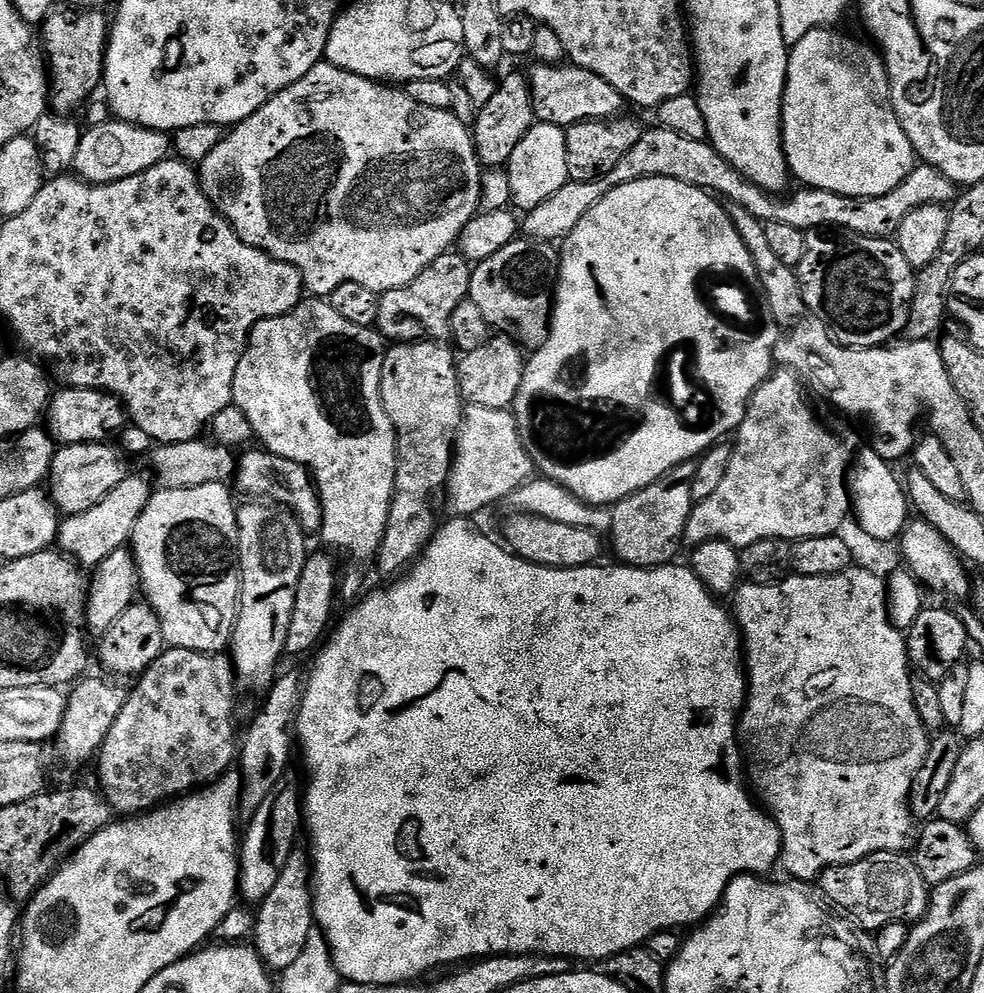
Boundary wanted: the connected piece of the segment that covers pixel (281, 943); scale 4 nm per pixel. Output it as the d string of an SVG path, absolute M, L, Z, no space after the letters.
M303 850L292 852L274 890L270 890L270 894L255 913L254 947L273 973L283 974L290 966L294 966L298 958L302 958L302 950L306 950L306 942L314 930L313 883L309 853Z

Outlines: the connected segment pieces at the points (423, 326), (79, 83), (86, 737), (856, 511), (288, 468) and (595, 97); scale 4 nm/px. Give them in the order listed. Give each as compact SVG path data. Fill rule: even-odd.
M458 252L440 255L410 286L385 292L379 297L376 306L377 329L392 342L409 341L410 334L426 334L428 338L446 336L455 307L468 297L471 278L472 266L464 256Z
M84 10L79 13L80 17L77 18L76 24L68 16L59 16L59 14L53 15L51 19L43 25L42 31L44 31L44 36L42 32L42 52L46 57L46 71L50 77L50 108L53 113L56 114L72 114L75 108L80 108L84 104L84 100L88 100L92 96L92 91L95 88L99 89L101 87L102 81L104 79L104 54L108 51L108 33L110 31L110 20L109 17L104 17L105 13L100 10Z
M84 678L71 689L64 709L64 721L60 734L54 741L54 747L60 751L60 756L68 764L84 764L88 759L99 753L104 745L104 739L110 734L114 722L120 714L126 701L126 692L115 688L107 679L88 680ZM76 688L76 689L75 689Z
M866 450L857 455L850 470L848 489L852 503L852 512L862 528L877 540L895 541L903 535L910 522L912 507L903 483L894 474L891 463L884 460L879 451Z
M245 451L243 453L245 456L239 457L234 477L235 487L237 489L240 487L253 501L275 502L277 505L291 510L300 519L300 524L304 527L305 533L319 533L324 527L324 514L320 494L312 479L312 473L294 462L275 456L273 452L259 451Z
M571 62L563 64L537 63L536 69L527 77L532 90L534 114L537 121L556 124L562 129L569 129L573 124L581 124L583 120L610 120L621 115L626 108L626 101L606 78L598 78L590 70L577 68Z

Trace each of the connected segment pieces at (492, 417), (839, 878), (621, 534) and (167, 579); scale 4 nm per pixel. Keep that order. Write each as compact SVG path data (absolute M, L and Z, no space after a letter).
M469 407L464 414L464 425L460 427L460 436L456 440L456 451L452 461L452 472L448 475L446 497L452 503L457 517L472 518L475 512L496 504L507 498L511 492L519 493L524 485L534 476L532 456L526 450L516 417L511 411L503 408Z
M875 852L873 856L862 858L853 864L843 864L824 871L818 881L818 887L840 908L849 912L847 915L860 924L869 934L875 934L887 924L915 925L928 914L930 903L930 885L922 878L915 859L904 852Z
M689 462L667 472L650 486L619 500L611 509L612 548L621 565L629 568L657 568L673 563L684 544L684 531L690 522L694 507L692 499L692 479L696 464Z
M227 483L207 484L206 486L194 486L190 490L174 490L164 488L157 491L148 501L146 510L140 515L140 521L132 532L130 551L136 558L136 569L140 571L140 588L146 595L146 602L158 614L162 622L162 634L164 643L168 648L181 648L182 650L194 650L209 654L220 654L231 645L232 636L236 630L236 615L240 612L240 527L236 521L237 505L232 505L233 489Z

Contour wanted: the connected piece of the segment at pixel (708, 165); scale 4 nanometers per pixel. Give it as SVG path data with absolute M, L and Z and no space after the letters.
M653 126L649 132L648 129L641 131L638 142L634 142L634 147L627 152L626 158L622 158L622 162L618 162L618 166L614 170L610 170L610 174L590 182L566 183L552 197L546 198L541 205L528 210L522 220L523 235L546 244L563 242L574 230L574 226L578 226L578 222L582 222L582 218L586 218L586 214L590 214L590 210L594 210L594 206L598 206L598 202L602 202L602 198L606 198L606 194L610 194L610 190L614 190L618 186L626 186L626 182L638 182L642 178L674 178L678 182L686 182L686 186L700 188L703 192L709 193L721 201L737 204L750 210L750 214L754 214L754 218L765 222L786 222L786 226L798 226L805 230L843 230L859 236L879 236L881 238L891 237L897 232L902 226L902 218L906 218L906 214L910 214L910 210L918 210L918 206L930 206L931 204L948 206L958 195L957 185L953 184L950 178L946 178L946 174L927 166L917 166L898 187L890 190L890 194L843 196L804 186L799 189L801 192L781 198L779 195L762 190L757 184L747 180L738 170L734 170L734 166L730 166L730 162L726 162L726 158L722 158L722 154L718 154L715 146L708 143L707 140L682 138L682 134L674 134L674 130Z

